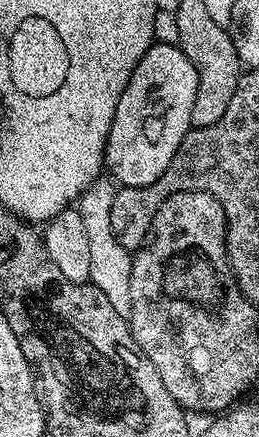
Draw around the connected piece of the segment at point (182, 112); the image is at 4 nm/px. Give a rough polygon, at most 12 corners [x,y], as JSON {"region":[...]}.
{"region":[[153,41],[104,150],[123,187],[148,186],[192,128],[198,72]]}

